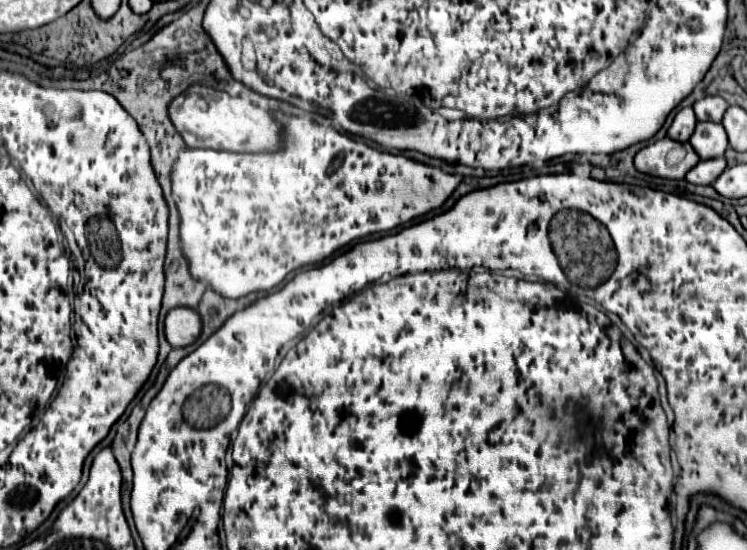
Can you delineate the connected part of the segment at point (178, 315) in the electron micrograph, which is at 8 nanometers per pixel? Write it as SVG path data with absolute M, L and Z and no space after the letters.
M189 306L173 308L165 318L165 334L171 346L181 348L193 344L201 334L203 322L199 318L199 312Z

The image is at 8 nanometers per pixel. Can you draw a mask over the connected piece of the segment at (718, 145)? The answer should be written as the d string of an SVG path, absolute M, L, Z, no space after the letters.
M697 122L697 128L689 144L699 154L701 160L723 156L729 146L723 124L715 124L715 122Z

